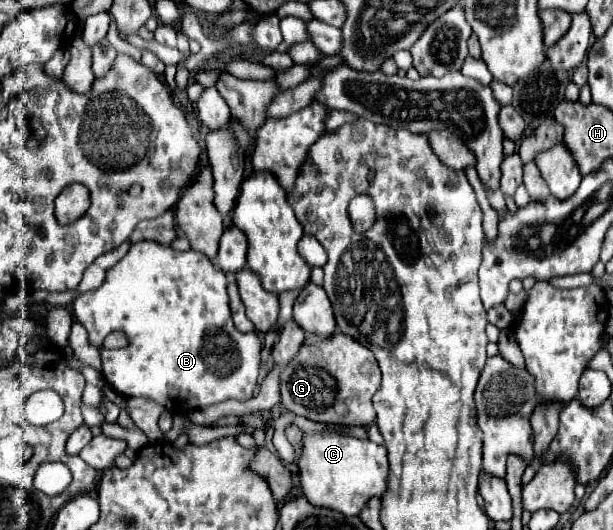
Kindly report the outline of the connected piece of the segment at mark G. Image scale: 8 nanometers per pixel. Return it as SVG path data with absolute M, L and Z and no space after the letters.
M339 330L337 334L333 334L333 338L315 338L315 334L307 334L297 358L293 358L293 362L289 362L289 366L281 372L281 404L293 414L313 422L335 426L369 426L375 420L371 398L379 390L379 386L381 370L373 352L369 352L365 346L341 334Z

